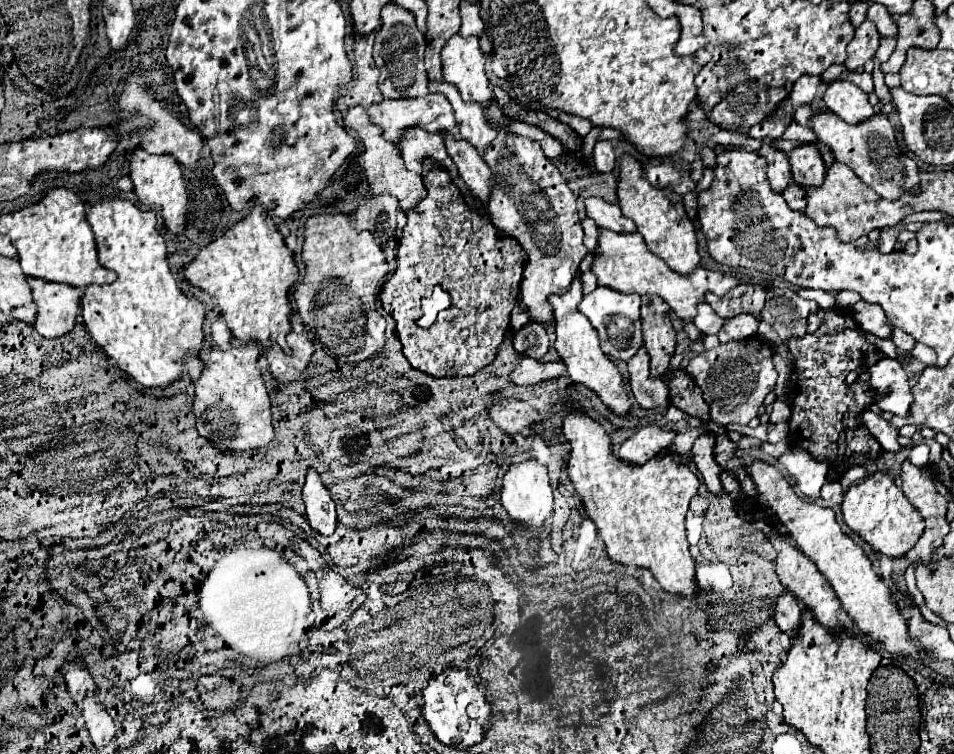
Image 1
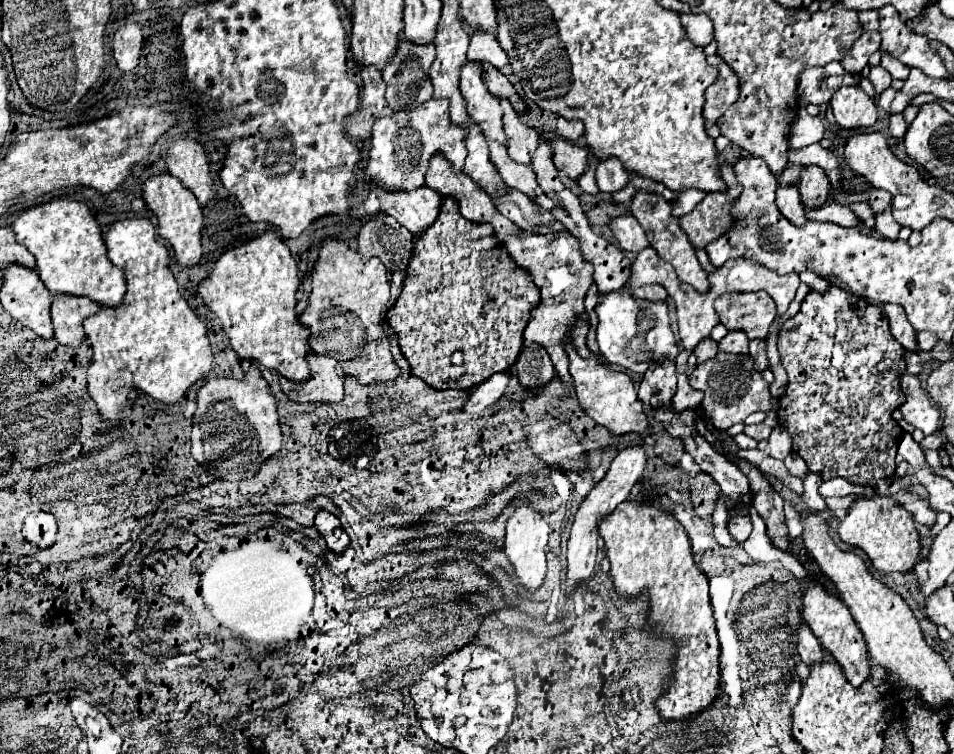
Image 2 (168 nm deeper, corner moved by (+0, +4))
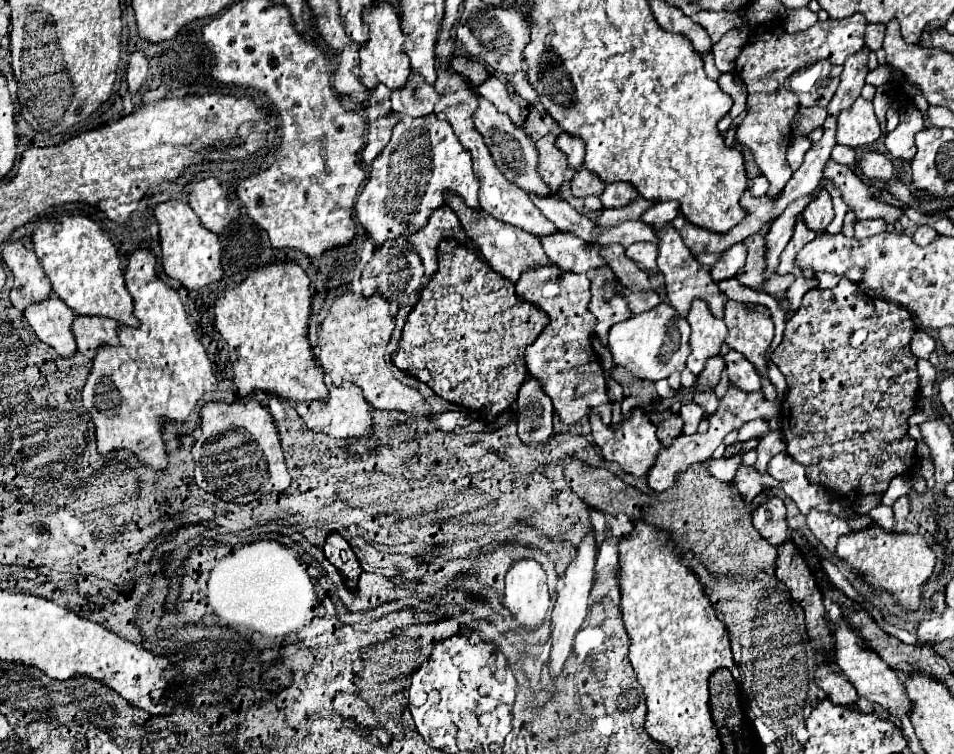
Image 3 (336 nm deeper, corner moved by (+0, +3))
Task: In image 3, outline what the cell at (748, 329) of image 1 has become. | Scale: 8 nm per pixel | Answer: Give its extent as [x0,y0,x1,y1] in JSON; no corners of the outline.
[724,351,760,391]

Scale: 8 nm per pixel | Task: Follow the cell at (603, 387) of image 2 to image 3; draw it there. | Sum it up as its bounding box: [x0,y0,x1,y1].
[590,407,660,477]

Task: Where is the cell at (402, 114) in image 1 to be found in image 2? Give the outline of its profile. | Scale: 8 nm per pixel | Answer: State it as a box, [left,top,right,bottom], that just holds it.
[364,100,466,192]

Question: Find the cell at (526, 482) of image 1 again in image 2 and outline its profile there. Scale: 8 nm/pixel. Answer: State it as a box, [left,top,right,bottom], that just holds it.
[504,506,550,592]

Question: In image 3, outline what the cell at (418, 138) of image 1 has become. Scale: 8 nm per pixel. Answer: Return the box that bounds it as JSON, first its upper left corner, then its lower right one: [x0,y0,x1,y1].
[446,193,552,283]

